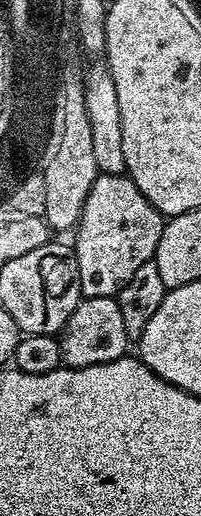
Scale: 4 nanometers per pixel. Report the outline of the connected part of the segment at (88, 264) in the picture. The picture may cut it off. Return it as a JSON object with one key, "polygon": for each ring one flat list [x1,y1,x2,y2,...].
{"polygon":[[98,175,86,196,81,219,75,227,75,251,79,262,81,295,116,297,121,288,148,260,157,255,165,220,128,175]]}

